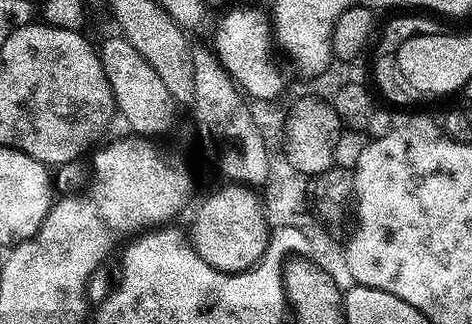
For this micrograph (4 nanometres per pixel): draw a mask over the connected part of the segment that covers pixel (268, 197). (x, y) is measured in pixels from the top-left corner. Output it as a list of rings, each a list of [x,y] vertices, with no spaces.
[[[276,154],[271,157],[269,162],[269,174],[265,183],[262,185],[262,199],[264,203],[265,218],[273,229],[297,228],[306,234],[306,238],[312,243],[313,249],[324,248],[328,257],[322,260],[322,267],[331,274],[334,282],[342,290],[352,287],[354,281],[350,270],[346,266],[343,255],[337,254],[341,251],[341,241],[336,241],[330,233],[327,232],[325,225],[314,215],[310,207],[310,180],[309,177],[302,175],[290,162],[284,159],[283,155]]]

